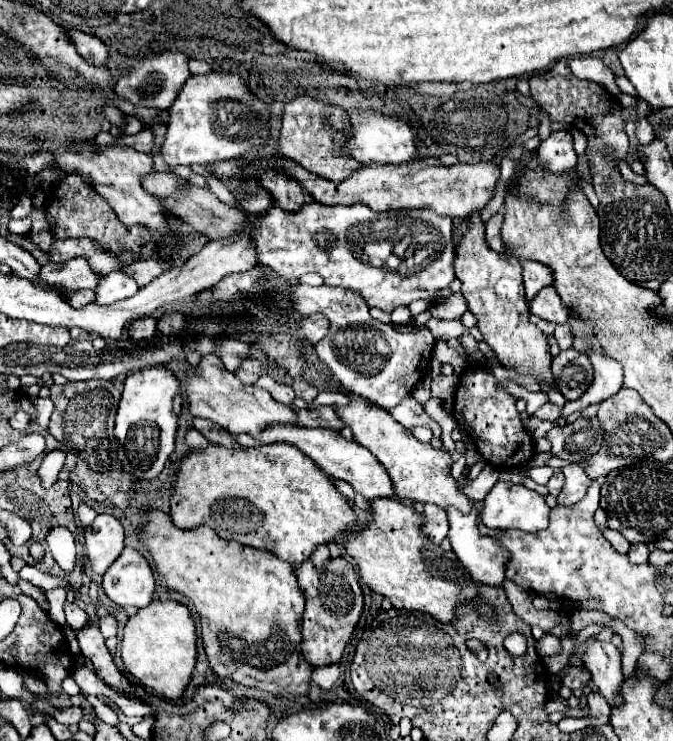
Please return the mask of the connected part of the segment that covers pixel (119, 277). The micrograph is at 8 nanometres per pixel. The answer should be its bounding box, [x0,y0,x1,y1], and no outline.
[97,271,139,305]

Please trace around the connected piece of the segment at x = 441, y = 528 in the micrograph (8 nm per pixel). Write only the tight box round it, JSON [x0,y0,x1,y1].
[423,503,449,543]

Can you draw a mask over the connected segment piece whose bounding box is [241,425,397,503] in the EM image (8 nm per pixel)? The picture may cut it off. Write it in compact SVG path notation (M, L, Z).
M273 425L269 429L265 429L265 433L261 433L259 439L241 437L243 447L257 447L257 445L269 445L269 443L289 443L289 445L301 449L327 475L347 481L355 489L355 493L361 493L369 503L375 501L377 497L397 499L397 495L393 493L391 477L385 471L385 467L363 445L359 445L353 439L345 439L339 431L333 431L333 429L307 429L307 427L297 427L297 425Z

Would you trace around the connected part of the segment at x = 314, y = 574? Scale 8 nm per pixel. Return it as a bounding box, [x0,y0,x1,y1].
[297,557,363,667]

